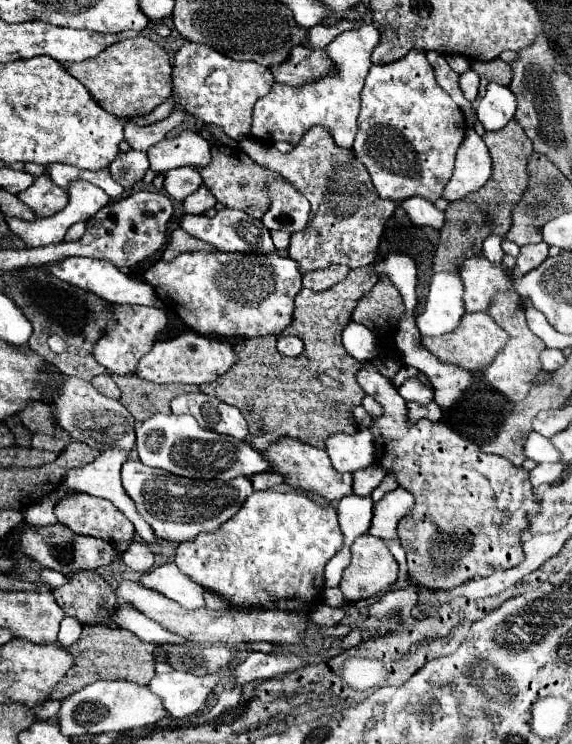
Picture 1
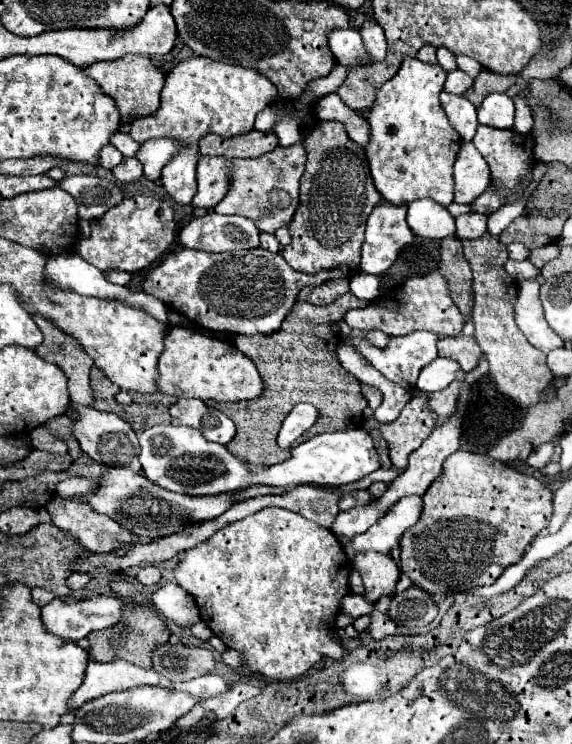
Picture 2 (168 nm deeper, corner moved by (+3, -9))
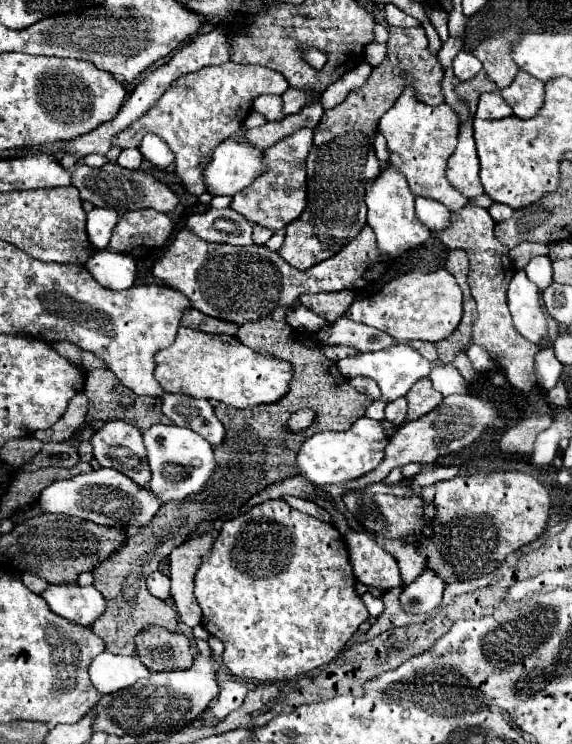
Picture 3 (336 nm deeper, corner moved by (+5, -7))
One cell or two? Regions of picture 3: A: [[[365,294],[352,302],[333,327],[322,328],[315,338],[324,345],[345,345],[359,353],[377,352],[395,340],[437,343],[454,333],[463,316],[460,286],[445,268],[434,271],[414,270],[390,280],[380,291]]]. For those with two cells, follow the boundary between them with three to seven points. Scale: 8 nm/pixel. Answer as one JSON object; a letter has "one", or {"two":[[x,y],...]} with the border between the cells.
{"A":{"two":[[343,315],[353,321],[381,329],[395,339]]}}

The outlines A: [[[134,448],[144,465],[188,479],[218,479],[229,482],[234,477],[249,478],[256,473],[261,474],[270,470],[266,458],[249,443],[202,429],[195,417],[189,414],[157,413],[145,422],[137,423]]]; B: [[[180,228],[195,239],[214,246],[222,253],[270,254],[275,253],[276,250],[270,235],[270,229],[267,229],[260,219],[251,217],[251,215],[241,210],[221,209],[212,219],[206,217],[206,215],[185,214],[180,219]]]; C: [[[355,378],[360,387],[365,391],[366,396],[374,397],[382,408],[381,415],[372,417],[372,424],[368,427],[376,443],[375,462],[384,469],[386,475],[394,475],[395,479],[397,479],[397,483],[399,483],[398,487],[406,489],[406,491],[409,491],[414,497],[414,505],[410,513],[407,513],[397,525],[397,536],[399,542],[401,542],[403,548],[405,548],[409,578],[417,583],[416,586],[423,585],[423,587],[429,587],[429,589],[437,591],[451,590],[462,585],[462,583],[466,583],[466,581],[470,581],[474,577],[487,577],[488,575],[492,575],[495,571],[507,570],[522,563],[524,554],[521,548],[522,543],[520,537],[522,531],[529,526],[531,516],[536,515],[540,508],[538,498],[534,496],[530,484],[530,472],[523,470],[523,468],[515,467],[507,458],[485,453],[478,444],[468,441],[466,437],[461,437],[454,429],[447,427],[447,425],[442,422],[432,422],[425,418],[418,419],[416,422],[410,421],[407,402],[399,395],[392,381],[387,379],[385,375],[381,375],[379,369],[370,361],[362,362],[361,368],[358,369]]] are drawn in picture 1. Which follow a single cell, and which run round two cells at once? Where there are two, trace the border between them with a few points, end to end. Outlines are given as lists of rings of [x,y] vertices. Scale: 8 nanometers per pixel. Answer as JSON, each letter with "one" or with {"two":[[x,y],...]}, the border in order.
{"A":"one","B":"one","C":"one"}

